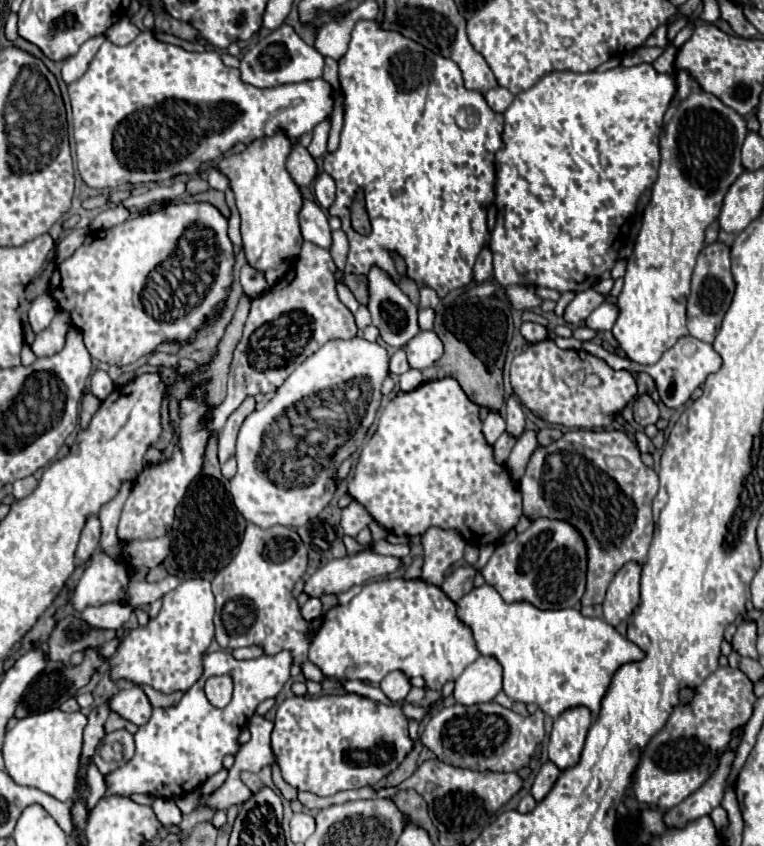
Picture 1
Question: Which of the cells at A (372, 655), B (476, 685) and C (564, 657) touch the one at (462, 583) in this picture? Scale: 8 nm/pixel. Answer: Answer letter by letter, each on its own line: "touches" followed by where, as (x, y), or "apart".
A: touches (447, 595)
B: apart
C: touches (465, 593)

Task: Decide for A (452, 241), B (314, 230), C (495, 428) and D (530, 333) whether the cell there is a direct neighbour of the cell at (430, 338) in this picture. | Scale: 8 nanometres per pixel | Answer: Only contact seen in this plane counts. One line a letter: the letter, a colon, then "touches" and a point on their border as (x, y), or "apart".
A: apart
B: apart
C: apart
D: apart

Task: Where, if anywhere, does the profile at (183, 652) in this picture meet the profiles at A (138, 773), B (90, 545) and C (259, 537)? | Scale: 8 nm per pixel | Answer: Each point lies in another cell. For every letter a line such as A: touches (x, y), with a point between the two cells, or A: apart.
A: touches (202, 675)
B: apart
C: touches (215, 609)

